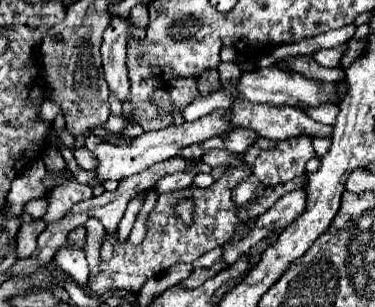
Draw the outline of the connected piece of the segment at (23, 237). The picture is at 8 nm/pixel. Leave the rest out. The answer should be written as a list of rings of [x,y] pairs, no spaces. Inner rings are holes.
[[[32,219],[30,223],[22,223],[22,227],[18,231],[18,239],[16,239],[16,243],[18,243],[18,247],[16,247],[18,259],[28,257],[36,249],[36,239],[44,229],[46,229],[44,219]]]

